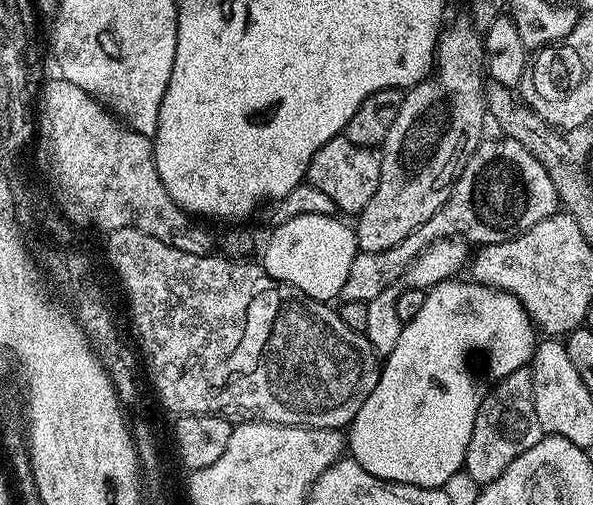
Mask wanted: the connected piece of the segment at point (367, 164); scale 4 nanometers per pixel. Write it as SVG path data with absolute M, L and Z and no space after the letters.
M338 136L323 144L323 148L319 148L315 156L311 156L311 164L305 173L305 182L319 188L319 192L330 198L338 211L342 210L342 215L356 216L361 213L367 200L375 196L375 188L379 188L380 171L381 155L374 147L360 146L350 138Z

